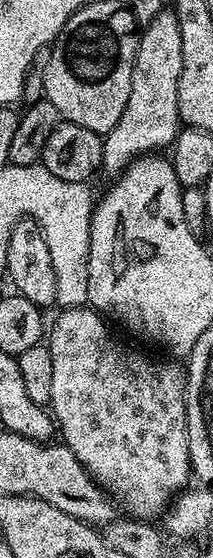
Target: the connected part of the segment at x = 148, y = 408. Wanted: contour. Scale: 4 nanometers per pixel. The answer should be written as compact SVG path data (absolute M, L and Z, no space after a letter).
M91 307L65 309L59 315L61 317L53 325L51 322L46 337L50 359L54 359L50 412L58 426L59 436L64 436L61 437L63 444L74 451L78 463L82 463L84 470L105 493L124 500L133 518L159 518L177 494L189 488L193 476L188 458L190 439L186 419L185 366L176 359L151 361L127 349L122 342L112 338L109 322Z

